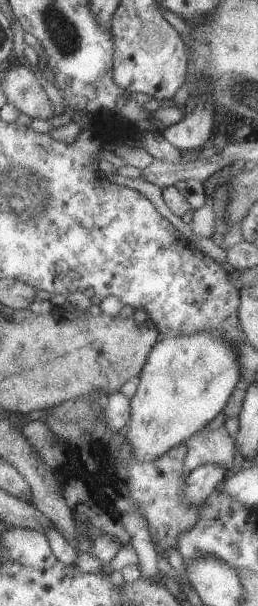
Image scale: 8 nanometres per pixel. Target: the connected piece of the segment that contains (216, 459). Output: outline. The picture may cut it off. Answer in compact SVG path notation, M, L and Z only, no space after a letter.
M225 428L221 429L200 429L197 433L189 436L185 441L187 453L183 463L185 471L190 474L201 465L217 465L224 467L227 475L234 472L234 459L236 446L232 437Z

